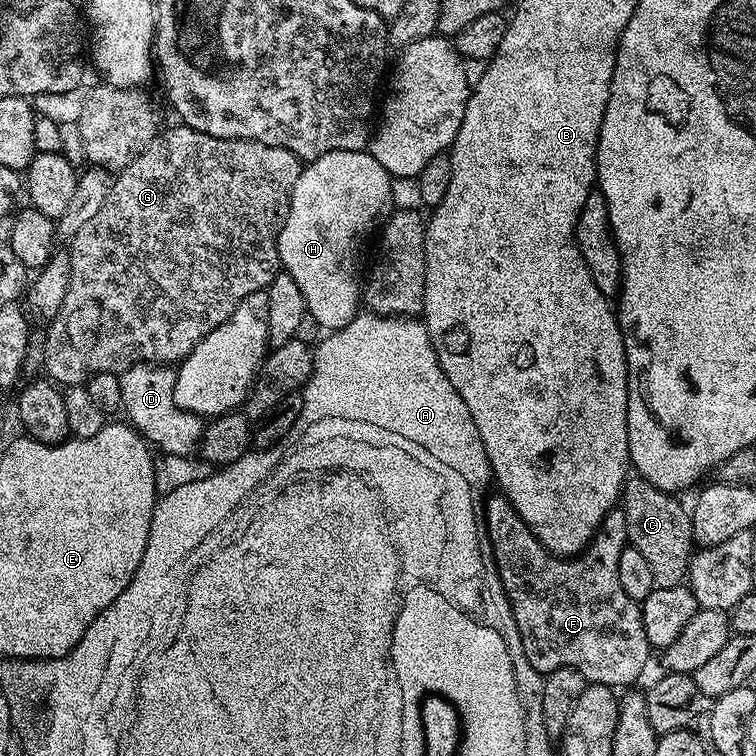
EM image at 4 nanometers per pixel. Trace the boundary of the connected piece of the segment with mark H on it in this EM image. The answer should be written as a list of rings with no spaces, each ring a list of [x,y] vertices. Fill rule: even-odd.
[[[327,152],[318,159],[305,163],[300,169],[300,177],[294,182],[286,222],[278,234],[278,254],[280,267],[298,282],[302,290],[307,315],[320,323],[321,329],[335,330],[351,322],[362,308],[362,276],[356,273],[356,259],[360,247],[368,236],[368,231],[385,215],[384,207],[391,205],[390,182],[392,177],[369,152]]]

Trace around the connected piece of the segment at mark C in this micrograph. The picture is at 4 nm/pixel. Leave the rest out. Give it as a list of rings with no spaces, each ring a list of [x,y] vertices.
[[[639,474],[629,475],[622,489],[622,507],[626,514],[626,530],[630,547],[638,550],[650,566],[650,578],[658,588],[669,588],[684,584],[688,575],[688,564],[692,560],[692,517],[687,507],[679,504],[671,492],[658,490]]]

